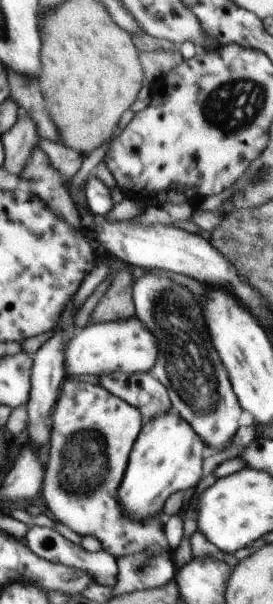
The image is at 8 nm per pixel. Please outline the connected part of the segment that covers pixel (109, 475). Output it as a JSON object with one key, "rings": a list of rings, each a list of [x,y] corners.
{"rings":[[[67,378],[60,390],[52,417],[49,460],[45,464],[46,473],[41,494],[55,520],[81,536],[94,536],[107,552],[117,557],[139,553],[161,555],[169,550],[173,555],[175,549],[171,549],[169,538],[165,534],[167,517],[161,512],[161,515],[153,515],[148,519],[134,519],[120,499],[120,489],[123,479],[126,478],[130,454],[145,424],[142,410],[115,396],[99,383],[90,384]]]}

